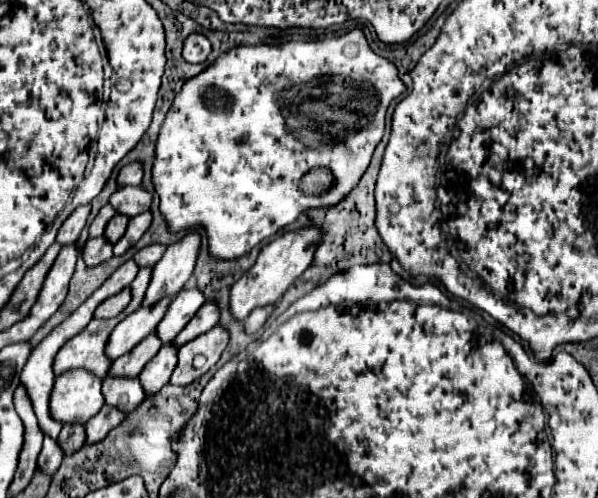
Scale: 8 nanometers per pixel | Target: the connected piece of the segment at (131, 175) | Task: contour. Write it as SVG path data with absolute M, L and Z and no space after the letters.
M131 162L127 166L123 166L117 174L117 186L139 186L141 184L141 178L143 178L143 170L141 170L141 164L139 162Z

